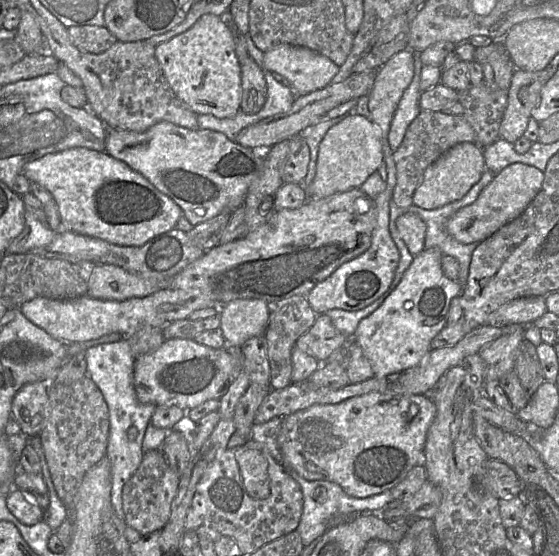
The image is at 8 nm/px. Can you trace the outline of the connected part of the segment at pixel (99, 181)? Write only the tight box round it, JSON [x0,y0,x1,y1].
[22,147,183,246]

